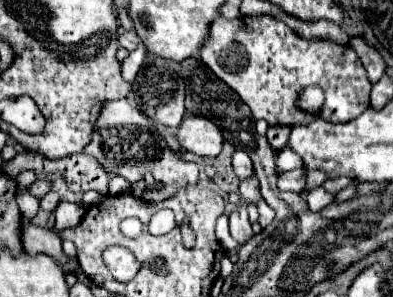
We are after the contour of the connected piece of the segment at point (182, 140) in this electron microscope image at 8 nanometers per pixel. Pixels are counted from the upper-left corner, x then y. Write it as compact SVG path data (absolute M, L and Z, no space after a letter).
M185 116L177 130L177 140L187 152L203 158L213 158L221 152L223 136L211 120L201 116Z

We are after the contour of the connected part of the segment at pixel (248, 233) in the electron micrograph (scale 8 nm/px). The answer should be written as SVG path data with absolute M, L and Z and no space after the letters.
M239 206L237 210L233 210L229 214L229 226L231 226L231 236L239 242L239 248L253 238L253 230L251 230L251 222L247 216L247 208Z

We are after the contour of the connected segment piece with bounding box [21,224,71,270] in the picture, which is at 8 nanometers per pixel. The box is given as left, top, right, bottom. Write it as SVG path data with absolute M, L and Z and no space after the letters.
M27 226L23 236L21 236L21 242L23 242L23 248L25 252L29 254L37 254L37 252L43 252L47 256L53 256L65 270L71 270L63 256L61 256L61 238L53 232L53 230L47 230L47 228L41 228L41 226Z

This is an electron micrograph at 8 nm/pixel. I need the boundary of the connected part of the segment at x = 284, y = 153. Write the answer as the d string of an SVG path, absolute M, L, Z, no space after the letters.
M285 146L283 150L279 150L275 154L275 166L277 166L277 172L289 172L289 170L295 170L301 166L301 158L293 156L291 150Z

